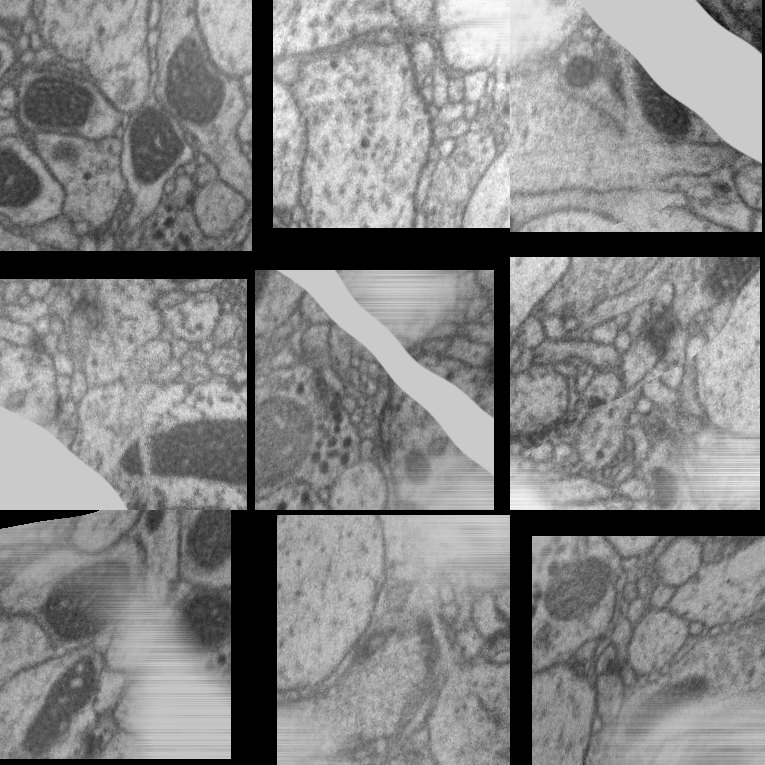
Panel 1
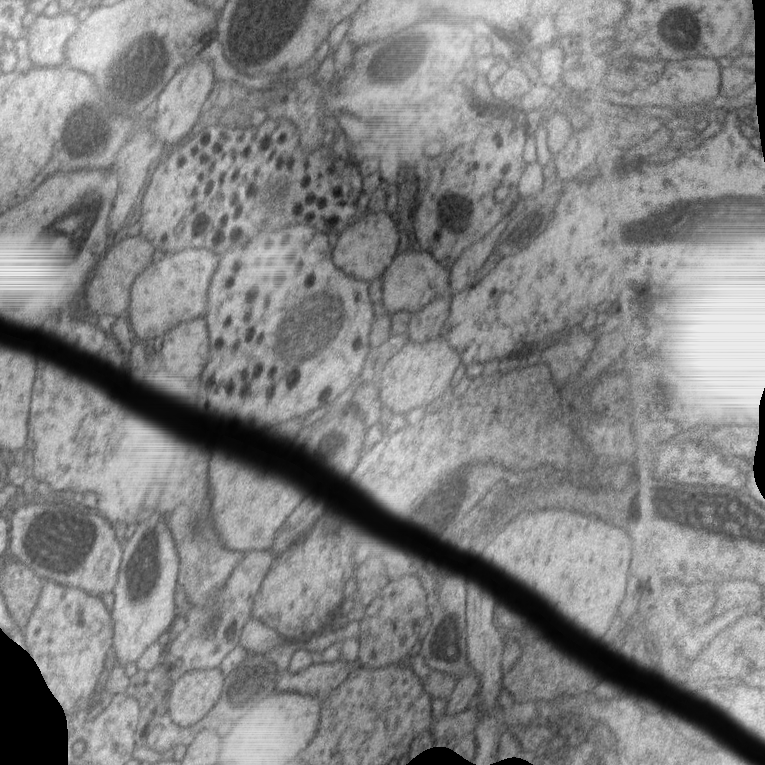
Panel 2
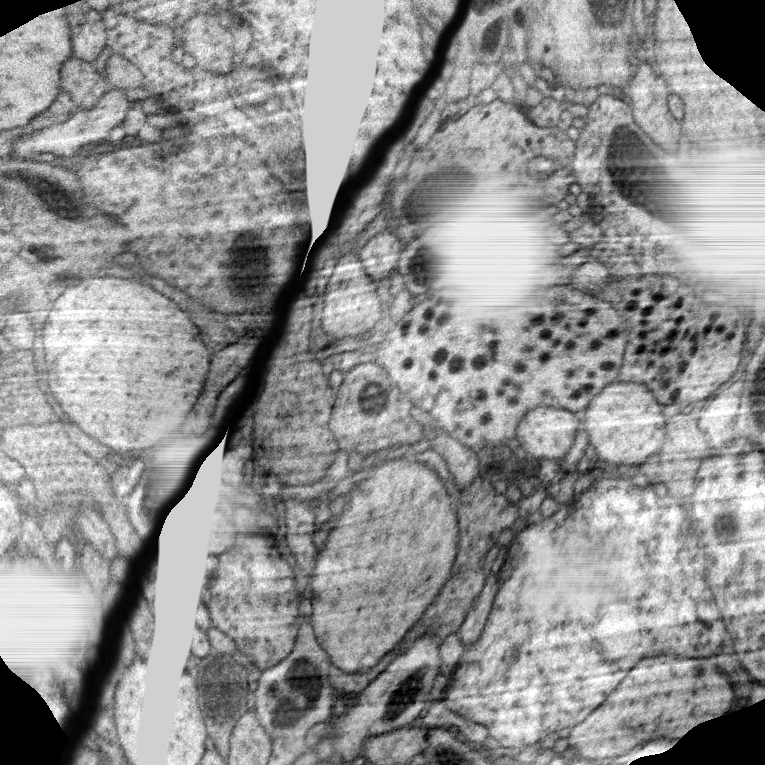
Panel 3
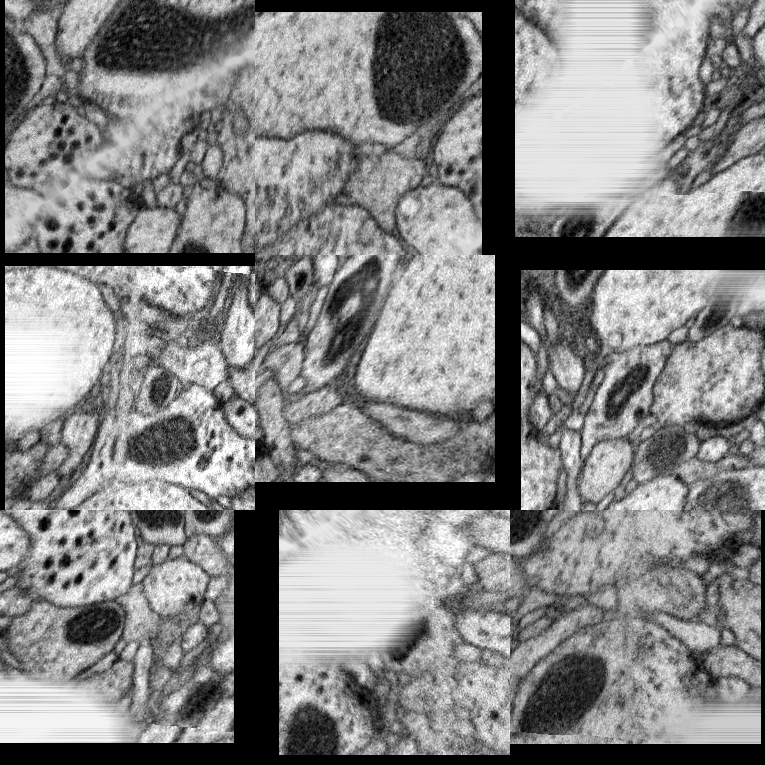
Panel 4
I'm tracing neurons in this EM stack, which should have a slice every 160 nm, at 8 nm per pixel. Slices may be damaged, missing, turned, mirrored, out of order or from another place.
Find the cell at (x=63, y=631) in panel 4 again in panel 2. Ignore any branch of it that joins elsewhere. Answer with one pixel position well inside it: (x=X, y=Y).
(x=331, y=452)

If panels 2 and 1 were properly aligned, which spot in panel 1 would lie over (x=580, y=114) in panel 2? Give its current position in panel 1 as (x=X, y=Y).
(x=100, y=339)

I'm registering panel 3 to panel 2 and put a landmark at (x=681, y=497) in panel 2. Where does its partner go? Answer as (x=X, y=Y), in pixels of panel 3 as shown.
(x=104, y=210)

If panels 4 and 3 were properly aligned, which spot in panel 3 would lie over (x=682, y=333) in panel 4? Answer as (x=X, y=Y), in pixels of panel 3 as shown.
(x=307, y=609)

